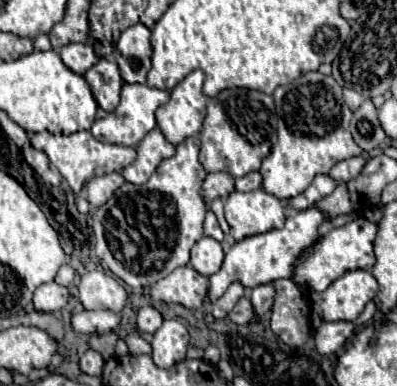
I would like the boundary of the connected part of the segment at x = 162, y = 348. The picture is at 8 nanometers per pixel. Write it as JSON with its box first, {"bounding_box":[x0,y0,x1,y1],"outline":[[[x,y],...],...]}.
{"bounding_box":[151,319,189,367],"outline":[[[175,319],[163,321],[163,325],[153,333],[151,347],[151,357],[157,367],[173,367],[185,359],[185,351],[189,347],[187,327]]]}

